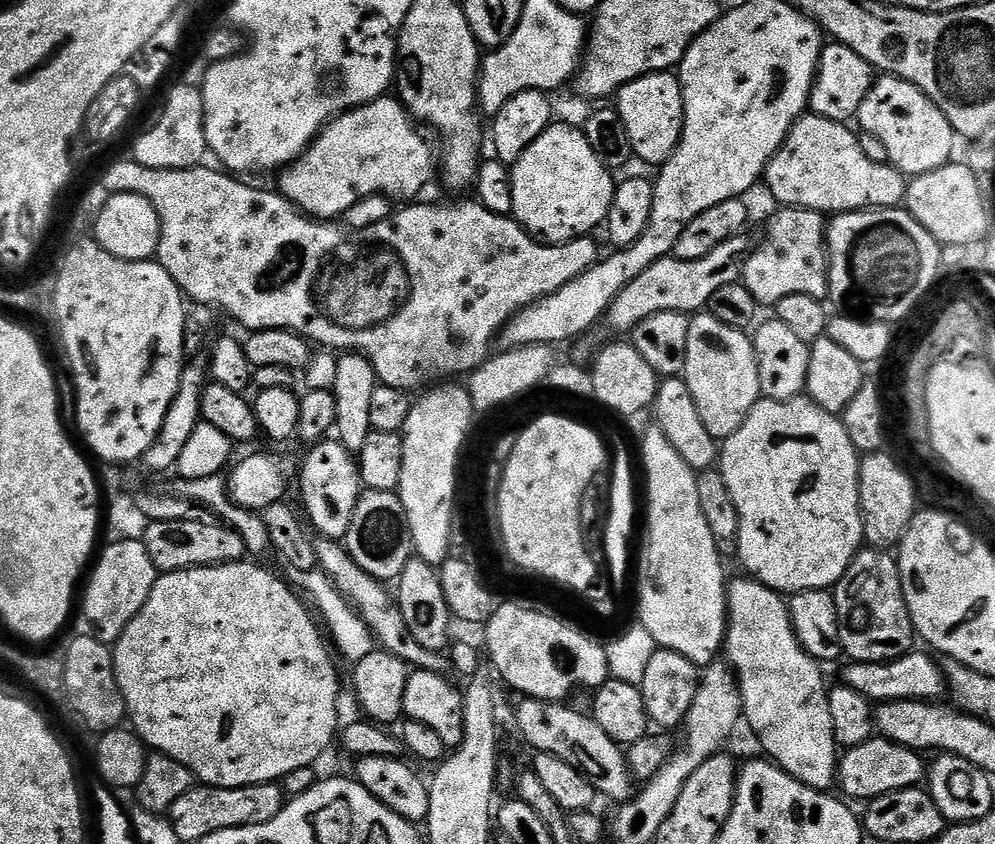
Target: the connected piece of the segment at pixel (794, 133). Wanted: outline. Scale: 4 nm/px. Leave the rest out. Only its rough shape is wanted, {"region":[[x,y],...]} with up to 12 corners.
{"region":[[797,120],[766,169],[777,205],[899,208],[906,177],[847,123]]}

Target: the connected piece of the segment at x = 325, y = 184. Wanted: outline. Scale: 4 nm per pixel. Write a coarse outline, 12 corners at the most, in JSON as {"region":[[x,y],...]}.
{"region":[[385,94],[325,124],[279,173],[305,216],[412,202],[432,148]]}

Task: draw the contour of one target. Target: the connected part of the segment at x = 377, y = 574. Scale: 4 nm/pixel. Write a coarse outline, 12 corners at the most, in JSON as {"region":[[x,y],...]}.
{"region":[[361,491],[349,555],[381,582],[413,555],[396,492]]}

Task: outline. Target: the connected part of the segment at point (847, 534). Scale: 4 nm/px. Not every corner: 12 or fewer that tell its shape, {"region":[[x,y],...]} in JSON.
{"region":[[761,398],[723,441],[749,577],[831,589],[861,551],[839,415]]}

